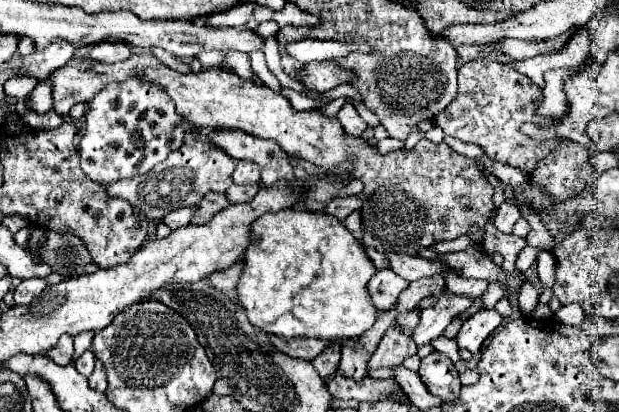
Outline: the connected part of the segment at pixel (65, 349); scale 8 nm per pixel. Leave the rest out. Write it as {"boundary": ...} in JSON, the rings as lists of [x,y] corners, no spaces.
{"boundary":[[[62,335],[60,341],[58,341],[58,345],[52,347],[50,351],[46,351],[48,359],[52,359],[52,361],[58,363],[58,365],[68,365],[68,363],[72,361],[72,353],[74,353],[72,341],[74,341],[74,339],[70,339],[70,335]]]}

